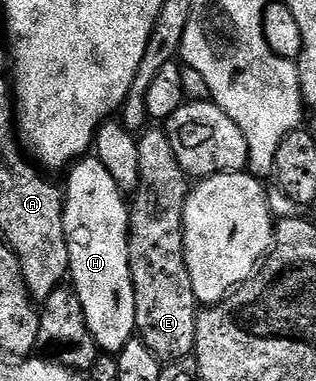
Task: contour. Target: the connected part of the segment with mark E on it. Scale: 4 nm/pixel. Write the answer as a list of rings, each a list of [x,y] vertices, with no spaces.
[[[147,128],[138,138],[140,184],[130,207],[130,267],[136,292],[136,334],[160,360],[181,360],[194,352],[200,304],[192,292],[184,248],[184,204],[192,179],[180,168],[165,129]]]

